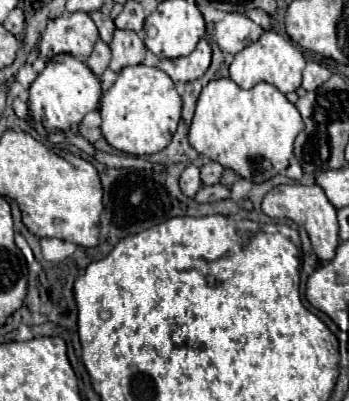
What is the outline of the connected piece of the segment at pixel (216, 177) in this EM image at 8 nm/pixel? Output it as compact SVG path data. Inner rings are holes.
M204 161L202 167L200 167L202 183L204 185L216 185L216 183L220 183L222 171L224 171L224 167L220 163L216 163L216 161Z

